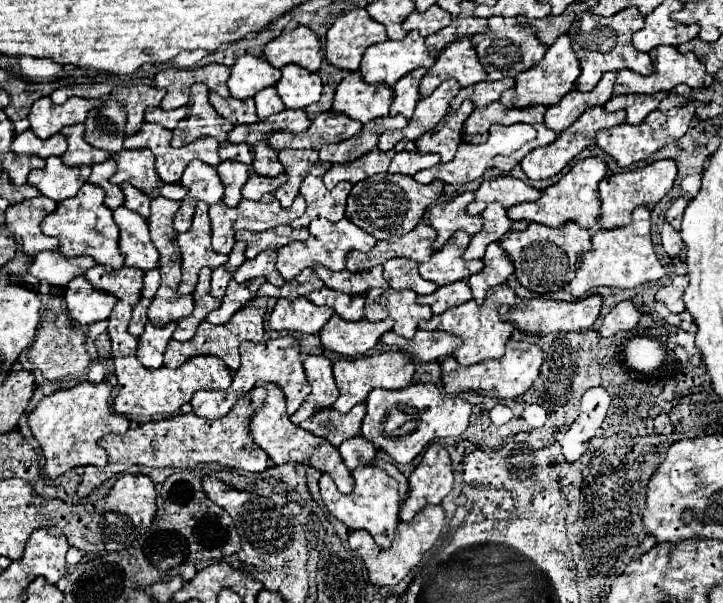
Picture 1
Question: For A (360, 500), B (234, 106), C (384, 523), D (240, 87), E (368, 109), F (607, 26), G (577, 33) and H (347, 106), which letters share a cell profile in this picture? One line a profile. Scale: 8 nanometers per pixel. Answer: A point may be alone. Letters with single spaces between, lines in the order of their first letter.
A C
B
D
E H
F G

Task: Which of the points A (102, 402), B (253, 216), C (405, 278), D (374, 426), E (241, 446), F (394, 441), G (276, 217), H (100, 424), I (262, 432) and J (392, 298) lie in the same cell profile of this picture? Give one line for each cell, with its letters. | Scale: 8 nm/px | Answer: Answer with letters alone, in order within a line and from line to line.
A H
B G
C
D F
E
I
J

